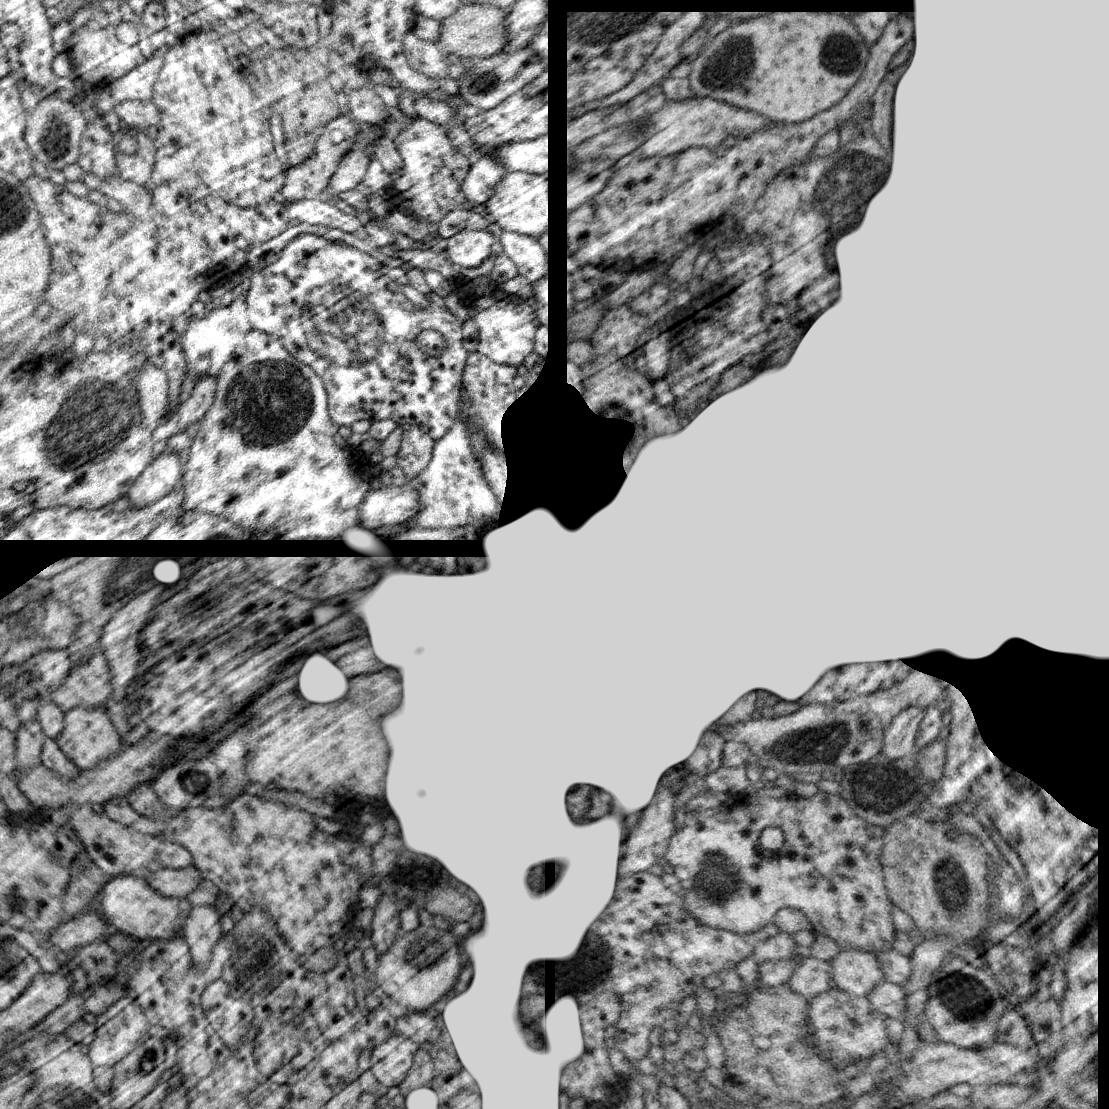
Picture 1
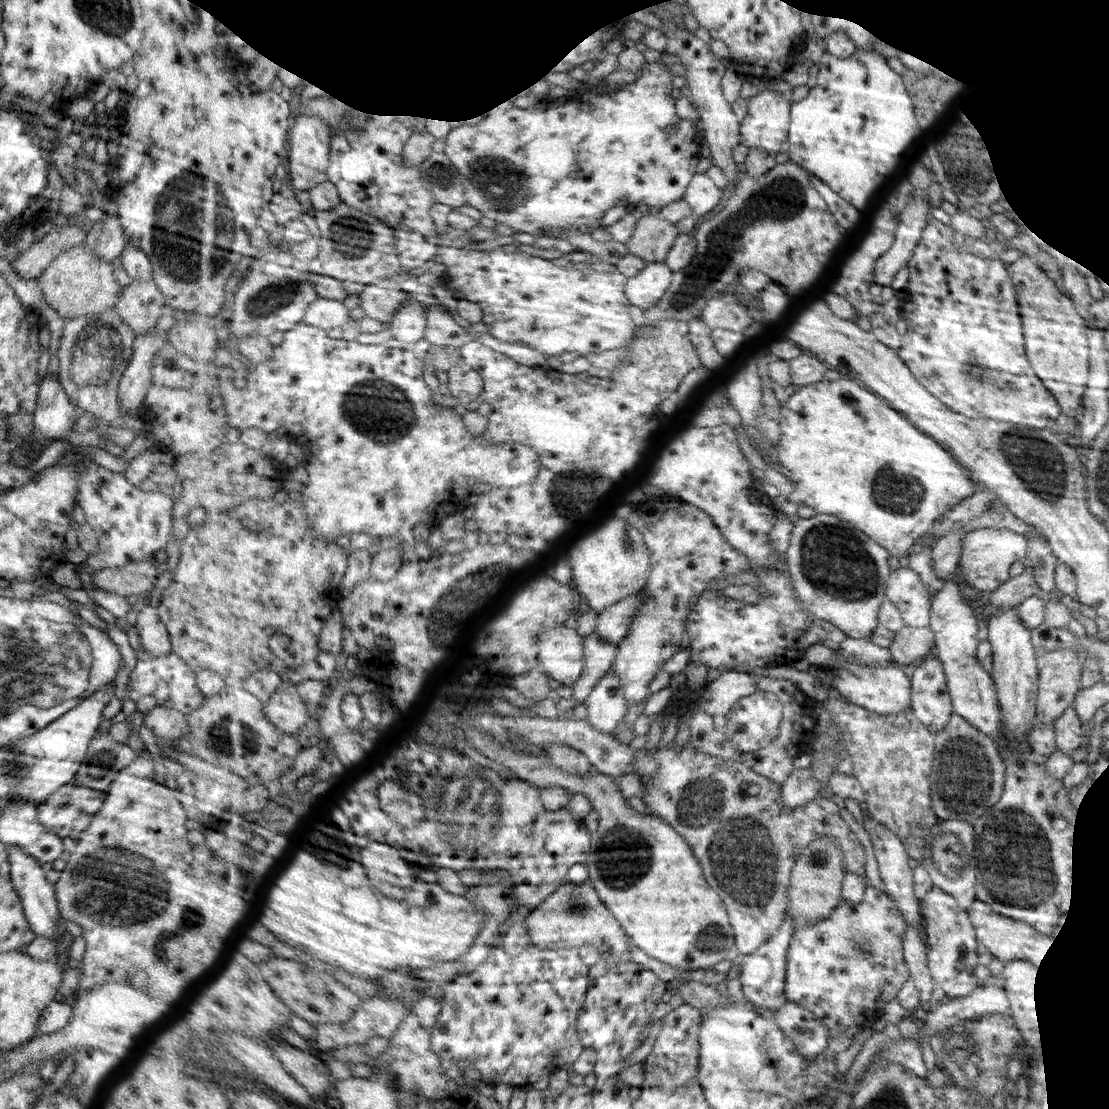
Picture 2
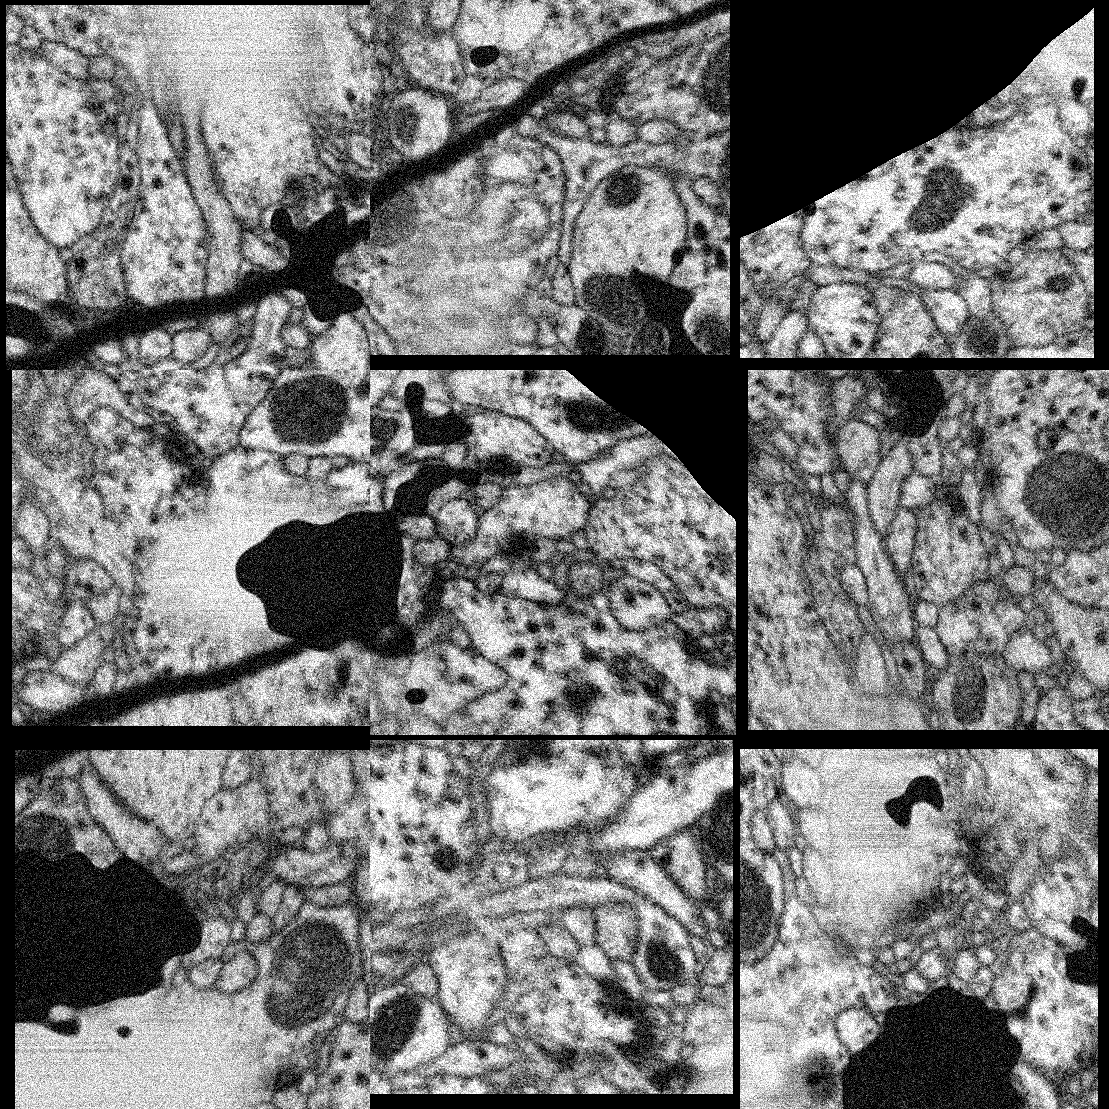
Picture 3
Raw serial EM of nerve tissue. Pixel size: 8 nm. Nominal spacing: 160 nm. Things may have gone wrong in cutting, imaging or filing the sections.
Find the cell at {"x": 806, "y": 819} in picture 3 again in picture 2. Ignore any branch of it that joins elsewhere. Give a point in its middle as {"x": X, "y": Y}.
{"x": 409, "y": 325}

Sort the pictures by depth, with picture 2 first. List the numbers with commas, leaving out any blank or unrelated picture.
2, 1, 3

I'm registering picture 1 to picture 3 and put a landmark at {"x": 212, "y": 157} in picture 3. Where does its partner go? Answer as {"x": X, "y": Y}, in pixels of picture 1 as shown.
{"x": 350, "y": 703}

